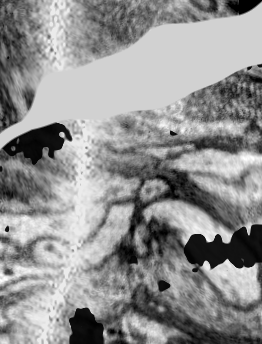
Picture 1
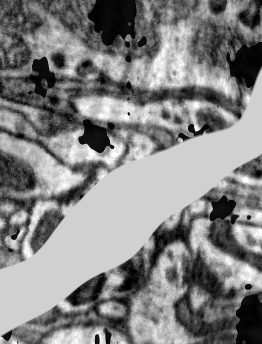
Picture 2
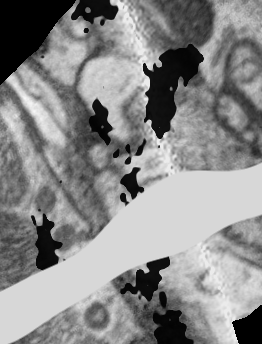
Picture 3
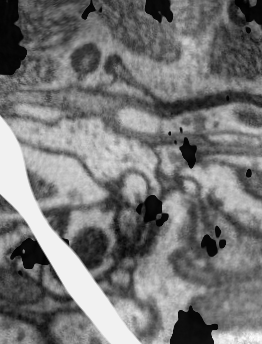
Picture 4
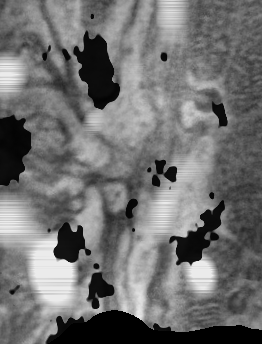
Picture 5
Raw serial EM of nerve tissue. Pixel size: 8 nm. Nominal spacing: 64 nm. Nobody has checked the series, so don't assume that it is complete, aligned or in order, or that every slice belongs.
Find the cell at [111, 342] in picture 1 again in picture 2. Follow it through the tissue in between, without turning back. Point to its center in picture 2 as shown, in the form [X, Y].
[115, 311]

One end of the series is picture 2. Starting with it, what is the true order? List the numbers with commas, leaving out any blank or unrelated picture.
2, 4, 5, 1, 3

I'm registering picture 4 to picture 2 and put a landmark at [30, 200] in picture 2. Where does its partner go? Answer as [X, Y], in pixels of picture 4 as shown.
[61, 212]

